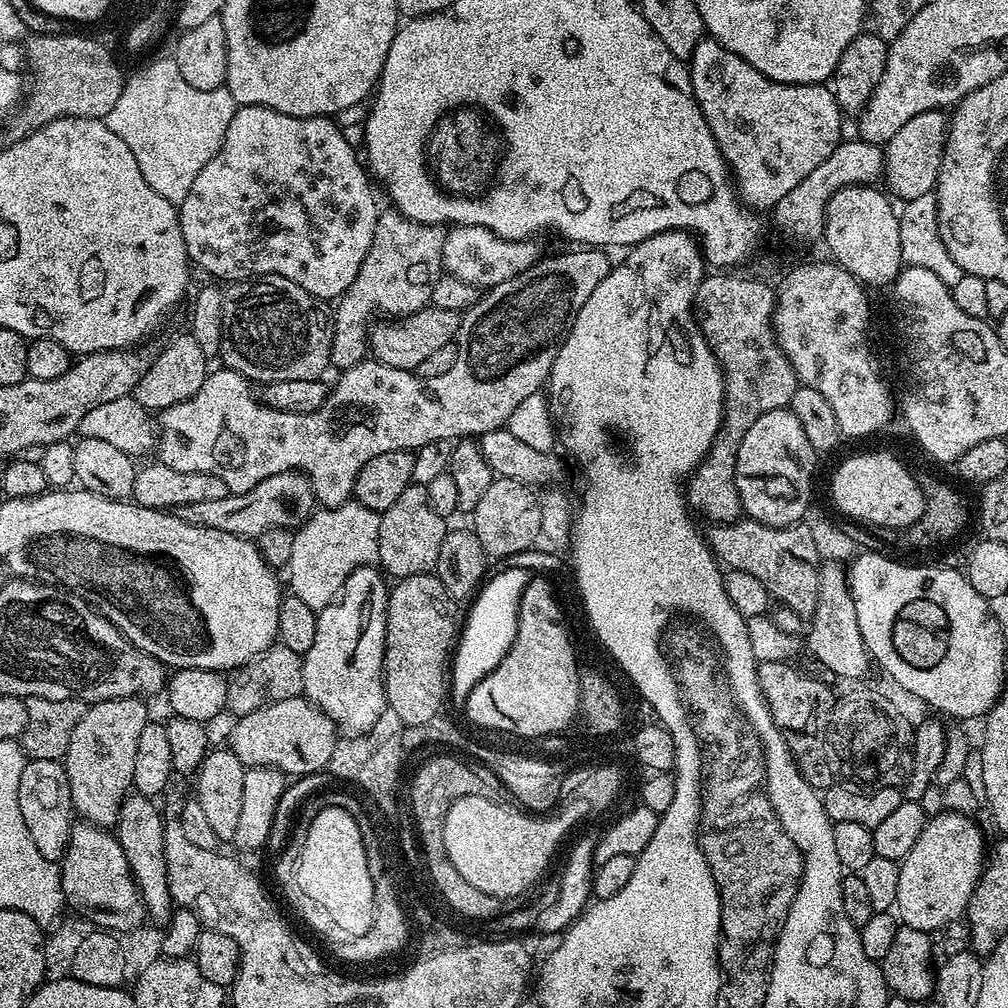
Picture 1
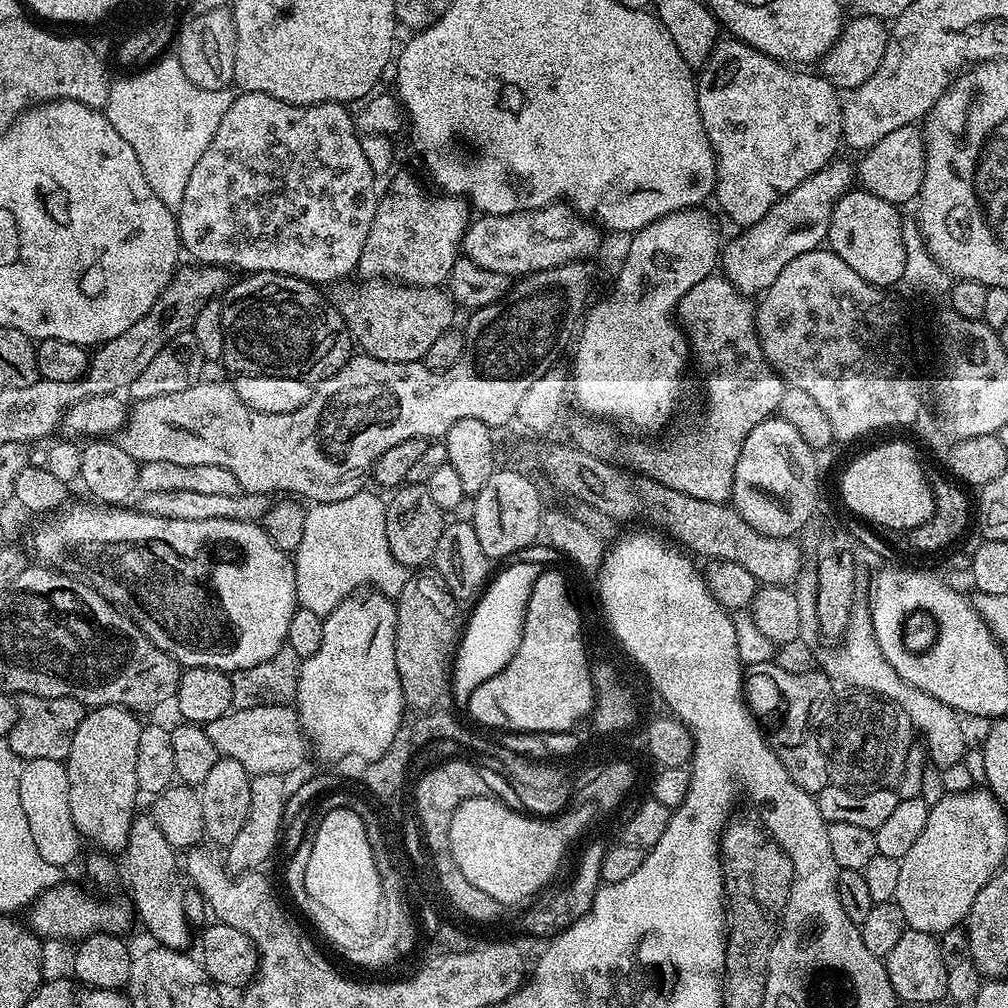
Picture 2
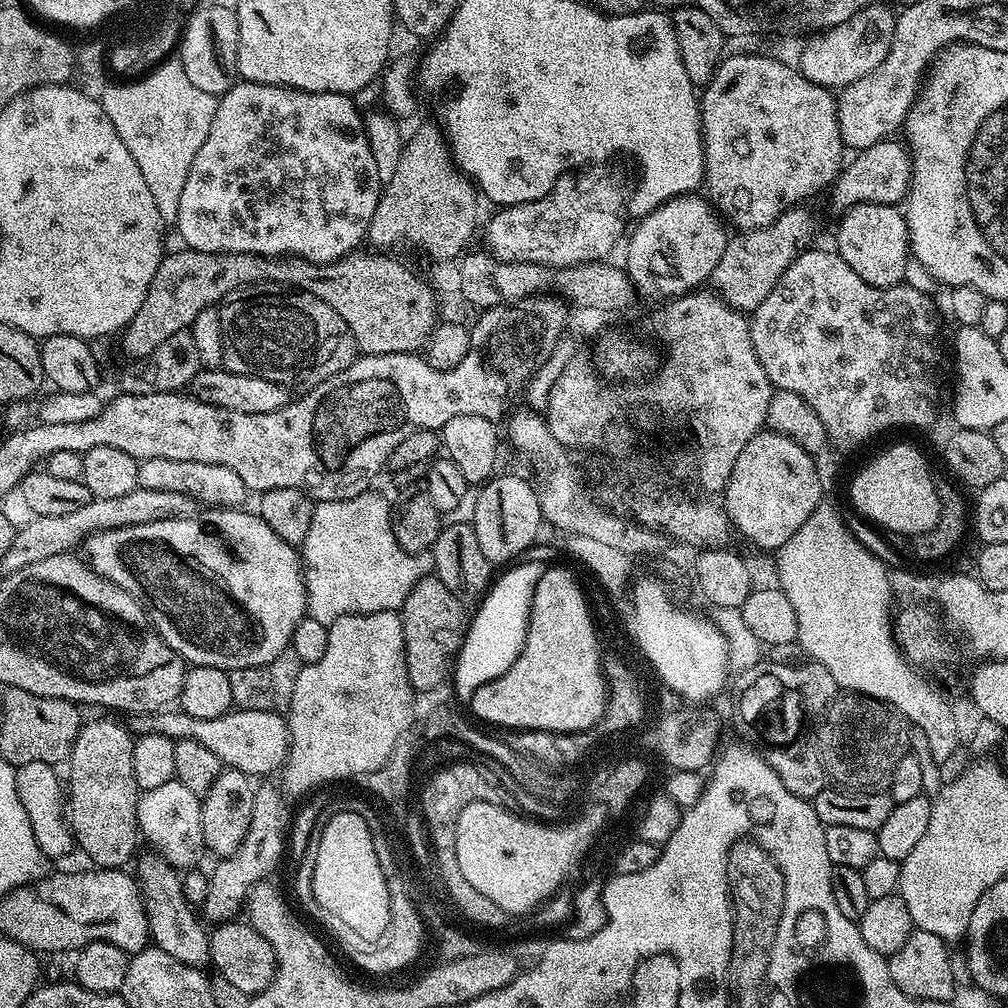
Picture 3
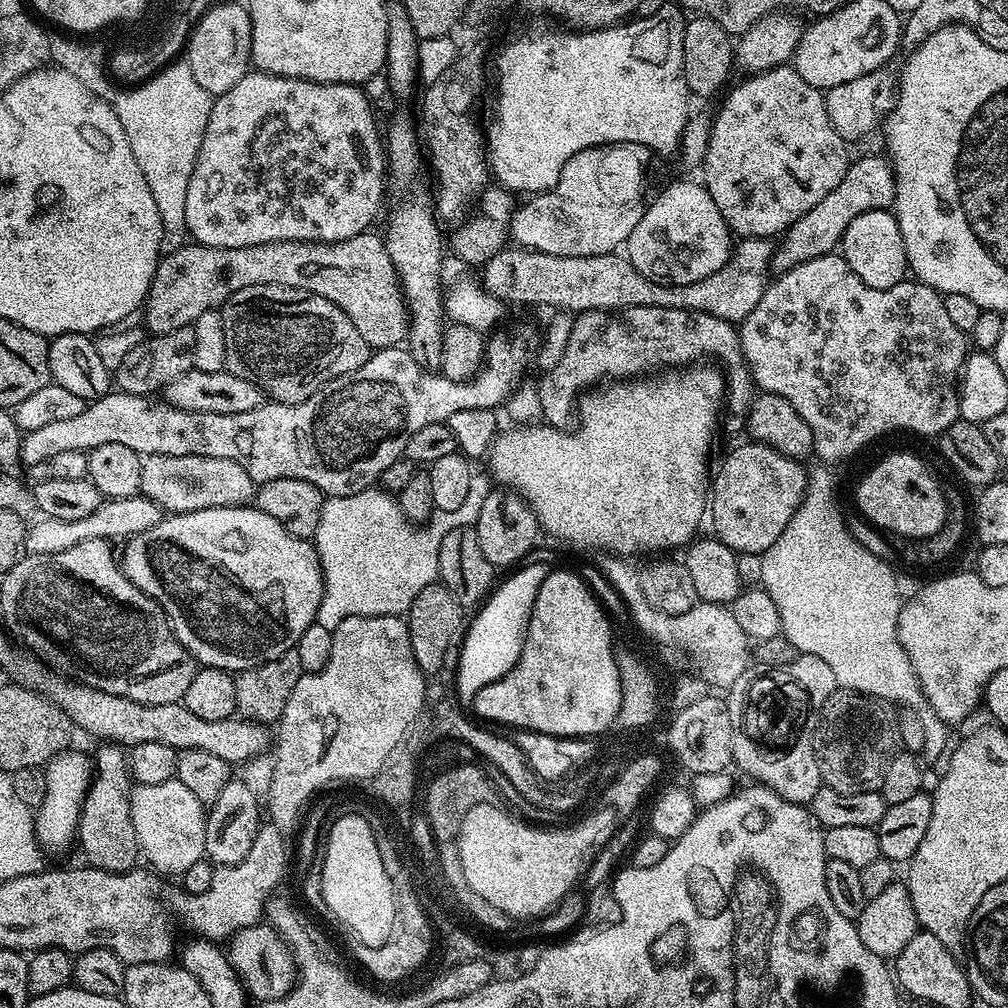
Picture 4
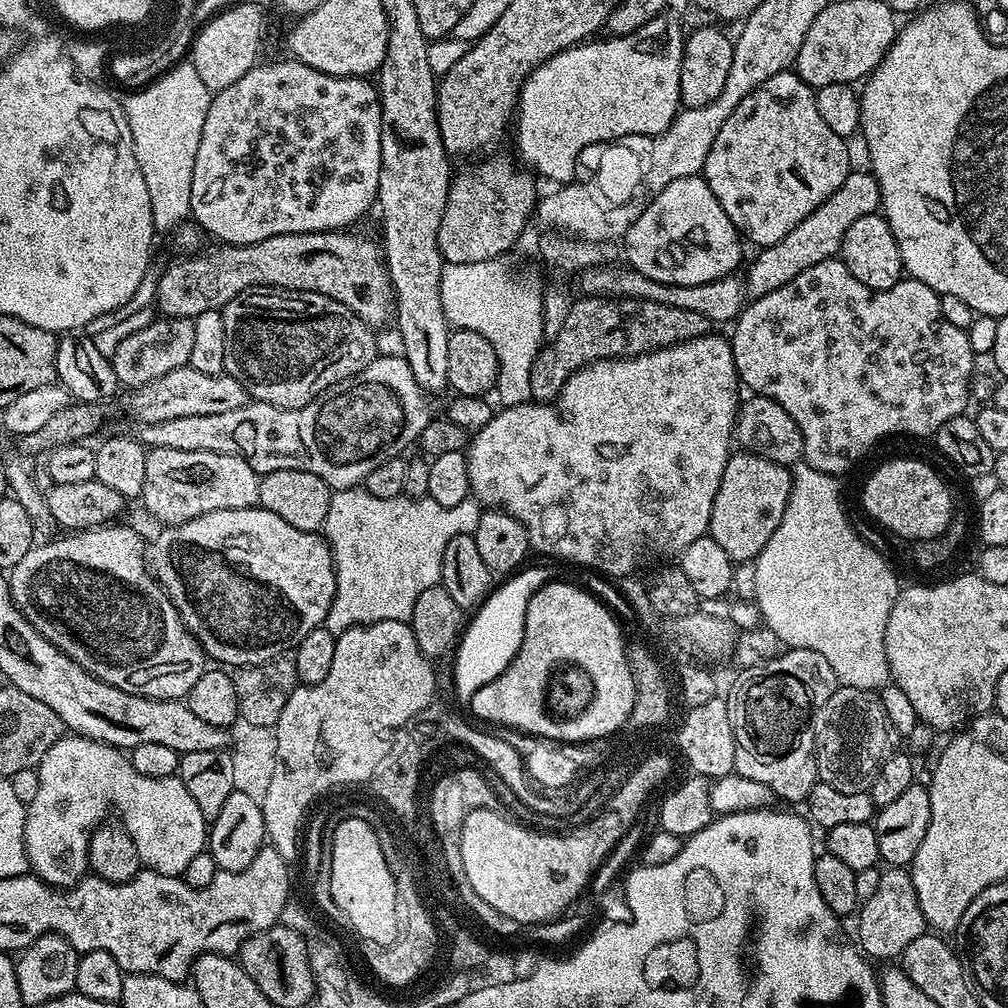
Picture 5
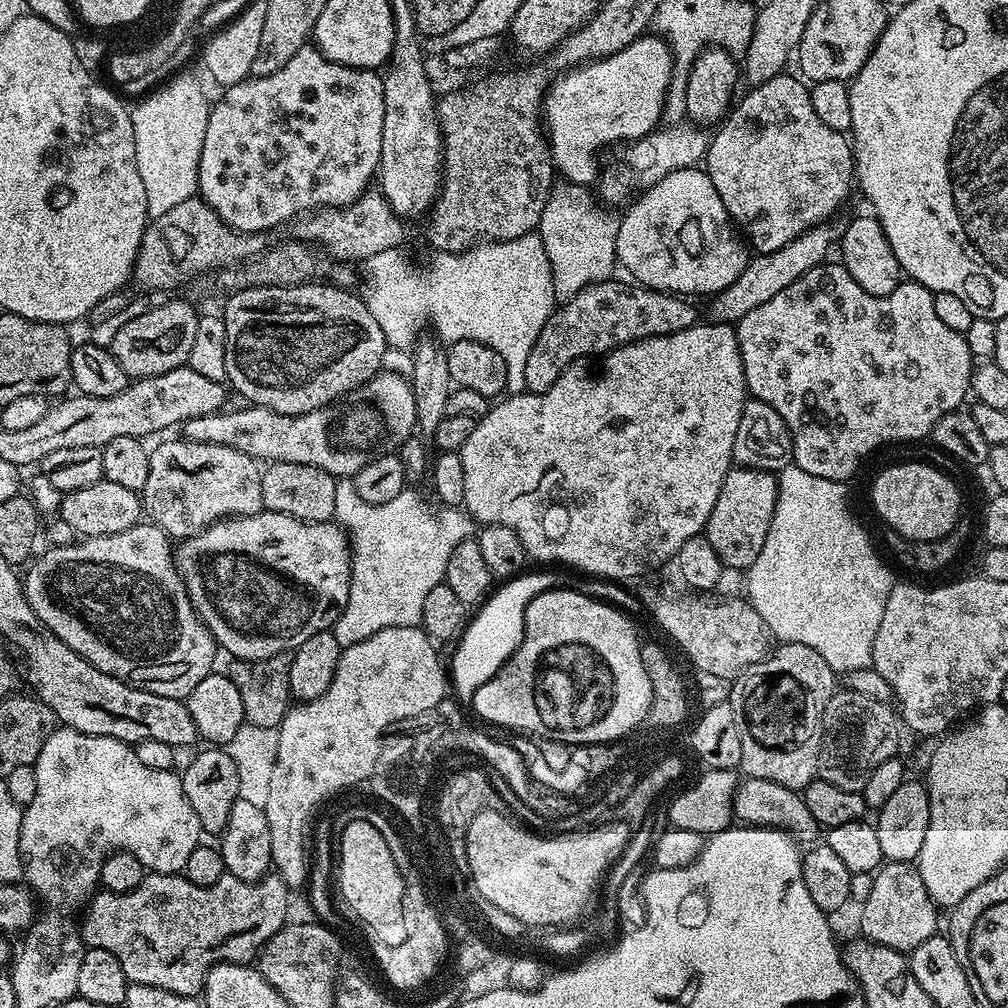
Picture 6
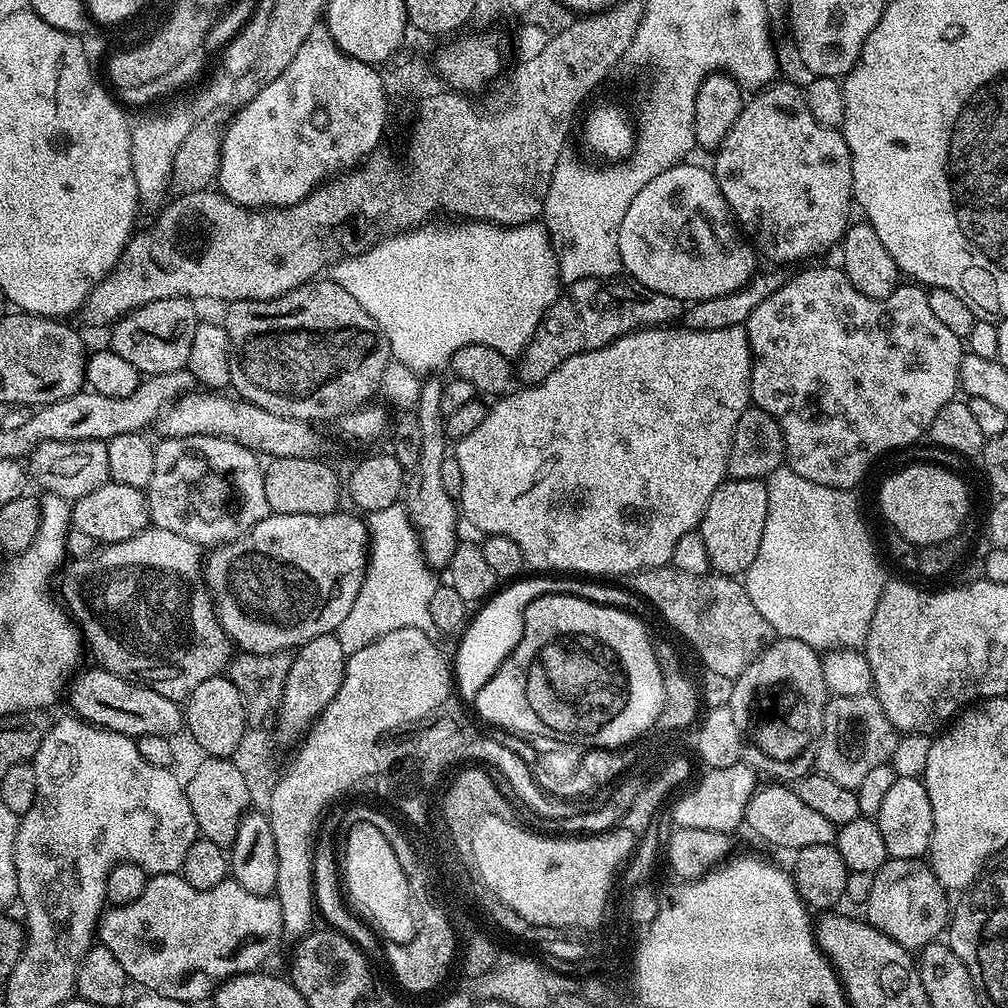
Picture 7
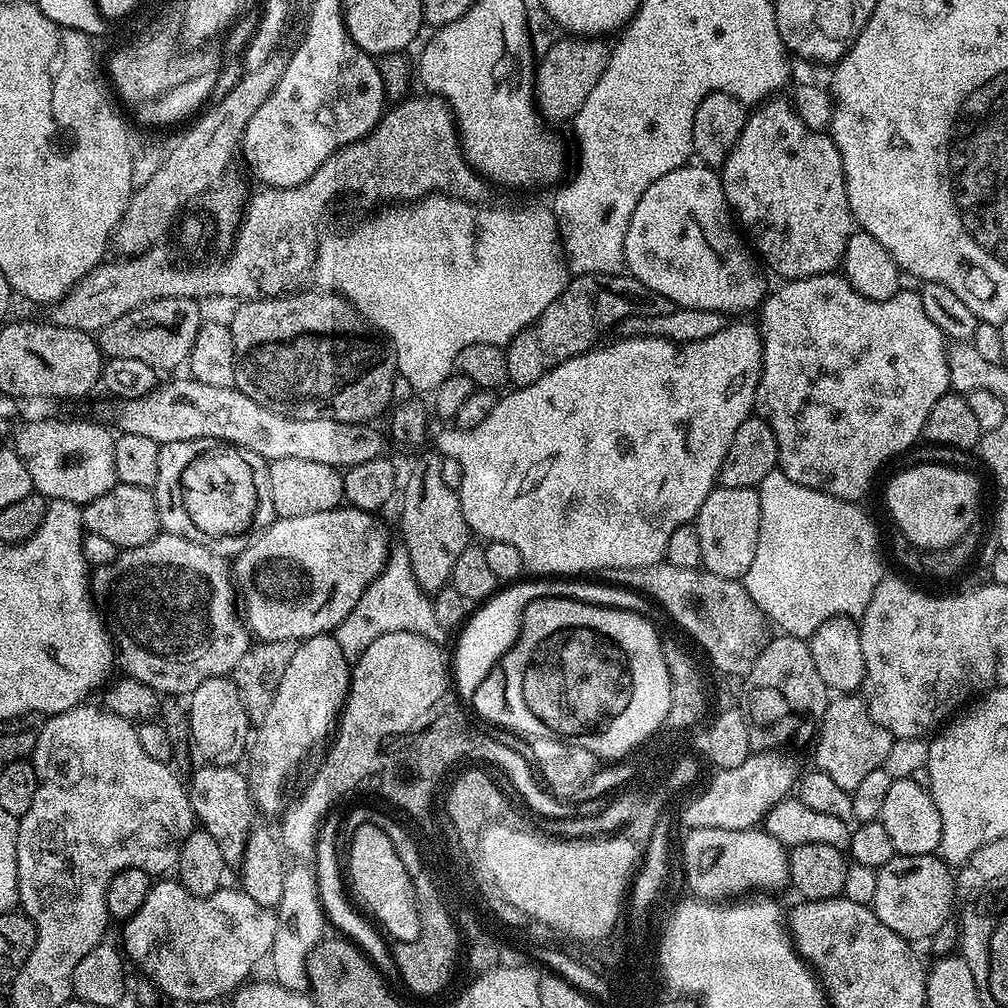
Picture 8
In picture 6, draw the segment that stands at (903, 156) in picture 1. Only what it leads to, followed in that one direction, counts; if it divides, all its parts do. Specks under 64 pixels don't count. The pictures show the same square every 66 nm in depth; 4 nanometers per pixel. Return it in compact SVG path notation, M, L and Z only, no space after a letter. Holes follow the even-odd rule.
M825 222L806 230L794 242L788 242L782 246L782 250L774 250L767 254L756 254L749 259L748 264L742 270L742 274L730 286L720 288L717 296L708 304L707 319L714 324L735 325L750 310L762 306L762 302L767 302L769 298L774 298L774 294L779 294L781 290L786 290L790 282L798 282L806 270L814 270L820 264L833 255L834 249L840 243L841 225L836 222Z

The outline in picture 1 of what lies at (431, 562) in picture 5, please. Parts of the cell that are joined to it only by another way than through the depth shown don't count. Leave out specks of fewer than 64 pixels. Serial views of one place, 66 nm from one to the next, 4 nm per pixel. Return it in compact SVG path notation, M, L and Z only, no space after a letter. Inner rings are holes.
M349 502L340 504L336 508L321 507L312 513L312 516L295 529L292 541L294 550L290 554L290 562L286 569L288 584L291 595L302 598L306 606L317 610L325 608L337 599L340 594L340 587L346 582L346 578L354 570L371 565L379 557L380 547L378 546L378 526L380 525L381 513L370 510L364 504Z

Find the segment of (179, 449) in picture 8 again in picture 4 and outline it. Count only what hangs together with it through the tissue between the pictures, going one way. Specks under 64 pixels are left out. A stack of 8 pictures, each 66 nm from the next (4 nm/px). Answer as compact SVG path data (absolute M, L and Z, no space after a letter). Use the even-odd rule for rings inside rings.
M145 456L142 459L141 493L158 502L165 513L179 514L207 508L234 508L253 499L254 481L238 462L205 456Z

